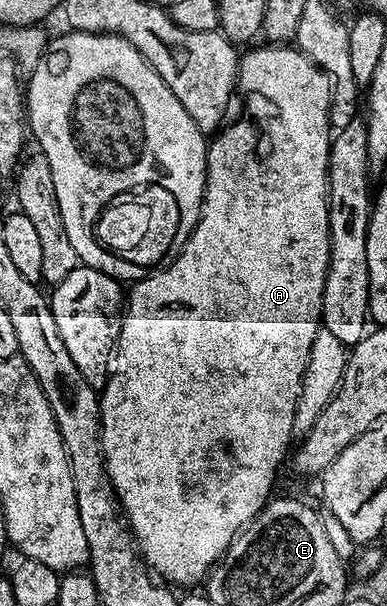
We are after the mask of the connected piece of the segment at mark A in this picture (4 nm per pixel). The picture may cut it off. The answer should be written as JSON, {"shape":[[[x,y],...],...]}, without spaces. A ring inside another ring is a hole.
{"shape":[[[287,44],[262,45],[248,54],[244,53],[239,59],[237,90],[240,95],[243,93],[247,118],[232,126],[224,125],[210,139],[207,147],[207,183],[203,189],[199,222],[192,228],[183,251],[168,266],[147,278],[138,279],[130,287],[125,298],[119,339],[115,342],[107,369],[107,383],[99,394],[99,443],[103,449],[103,464],[119,498],[125,521],[148,566],[160,579],[176,587],[191,588],[194,582],[202,583],[239,531],[262,512],[272,497],[275,469],[282,464],[287,445],[293,441],[293,416],[297,413],[295,401],[301,392],[309,348],[313,346],[323,317],[321,304],[325,272],[329,268],[327,169],[333,137],[331,82],[298,48]]]}

